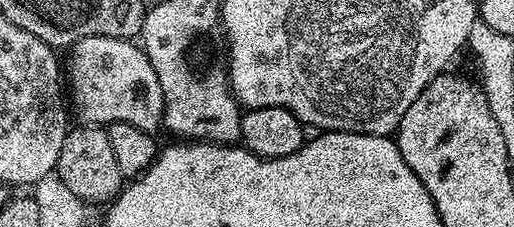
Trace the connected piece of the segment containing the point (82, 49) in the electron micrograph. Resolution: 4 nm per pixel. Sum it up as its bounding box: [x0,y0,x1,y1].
[65,37,163,134]

